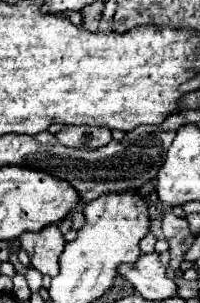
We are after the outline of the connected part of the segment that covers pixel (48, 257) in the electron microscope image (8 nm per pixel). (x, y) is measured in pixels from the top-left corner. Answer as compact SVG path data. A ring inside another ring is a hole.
M48 225L38 233L24 233L20 237L20 245L22 249L28 251L28 255L32 249L32 259L30 259L32 267L48 277L54 277L60 273L58 259L64 251L64 243L66 241L56 225Z

